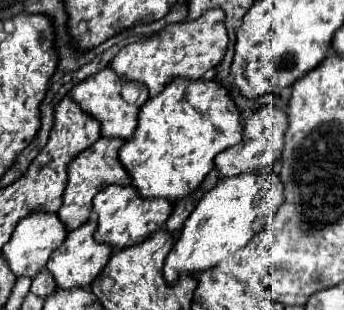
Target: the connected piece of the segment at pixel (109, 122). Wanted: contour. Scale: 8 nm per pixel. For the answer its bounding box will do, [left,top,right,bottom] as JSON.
[70,68,150,140]

